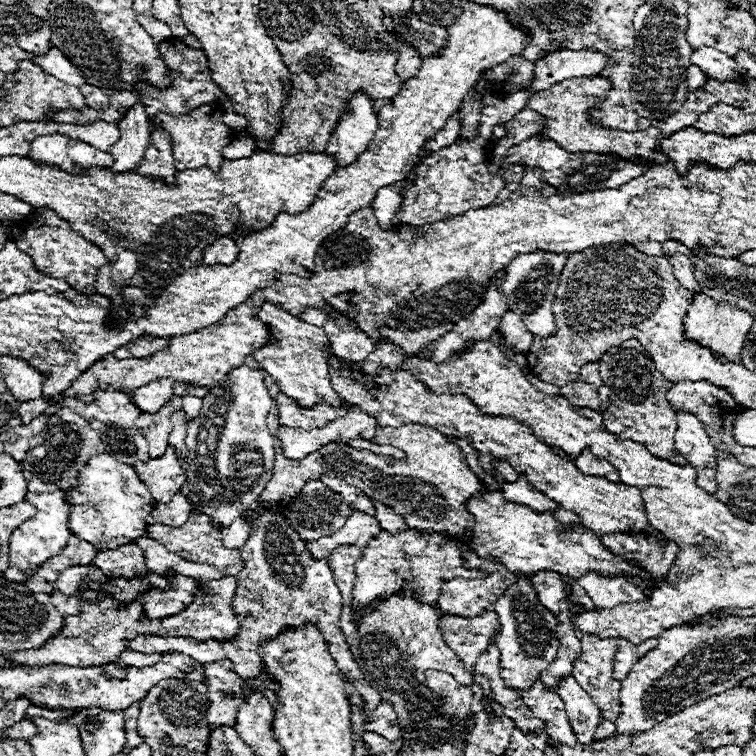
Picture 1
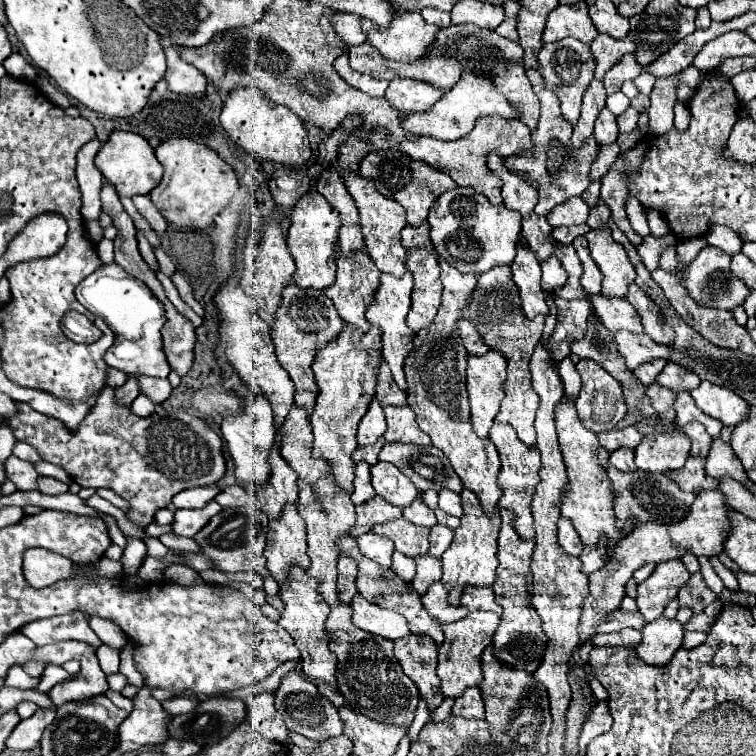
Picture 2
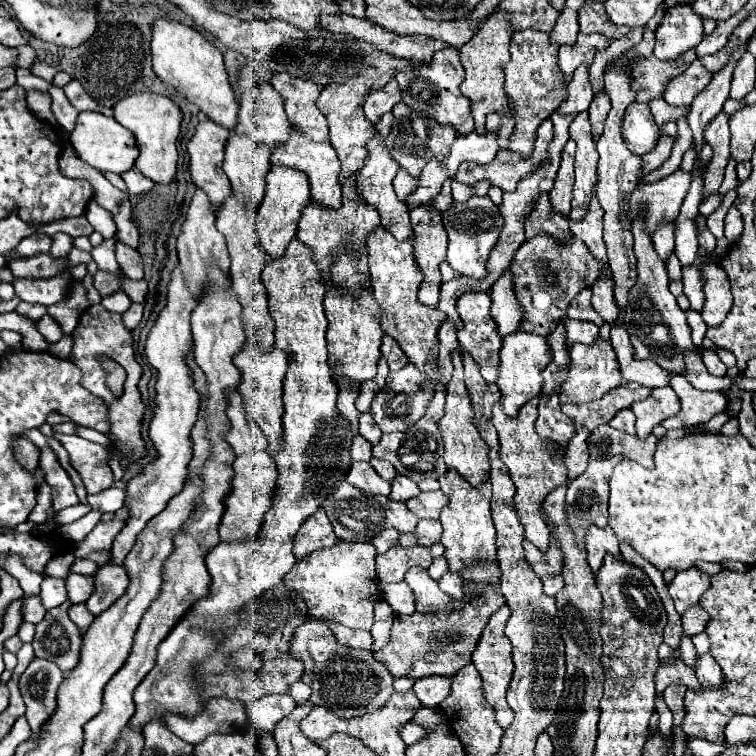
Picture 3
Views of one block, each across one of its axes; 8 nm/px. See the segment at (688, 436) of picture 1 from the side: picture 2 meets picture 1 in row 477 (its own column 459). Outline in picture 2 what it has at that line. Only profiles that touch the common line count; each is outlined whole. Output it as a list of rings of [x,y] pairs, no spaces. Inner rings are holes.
[[[474,686],[474,688],[468,688],[462,696],[458,696],[454,702],[452,714],[462,718],[484,718],[484,702],[482,702],[480,690]]]

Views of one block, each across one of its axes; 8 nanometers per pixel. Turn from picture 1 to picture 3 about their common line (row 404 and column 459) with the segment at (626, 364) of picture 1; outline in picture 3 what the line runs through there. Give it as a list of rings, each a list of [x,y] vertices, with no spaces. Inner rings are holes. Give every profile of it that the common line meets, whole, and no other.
[[[488,590],[486,594],[478,596],[476,600],[468,602],[460,610],[452,610],[450,614],[412,614],[412,616],[396,616],[390,642],[380,650],[372,652],[378,662],[382,662],[392,676],[400,678],[426,678],[432,674],[438,676],[454,676],[462,666],[470,664],[470,656],[478,644],[478,638],[488,622],[488,618],[502,606],[506,600],[500,592]]]

